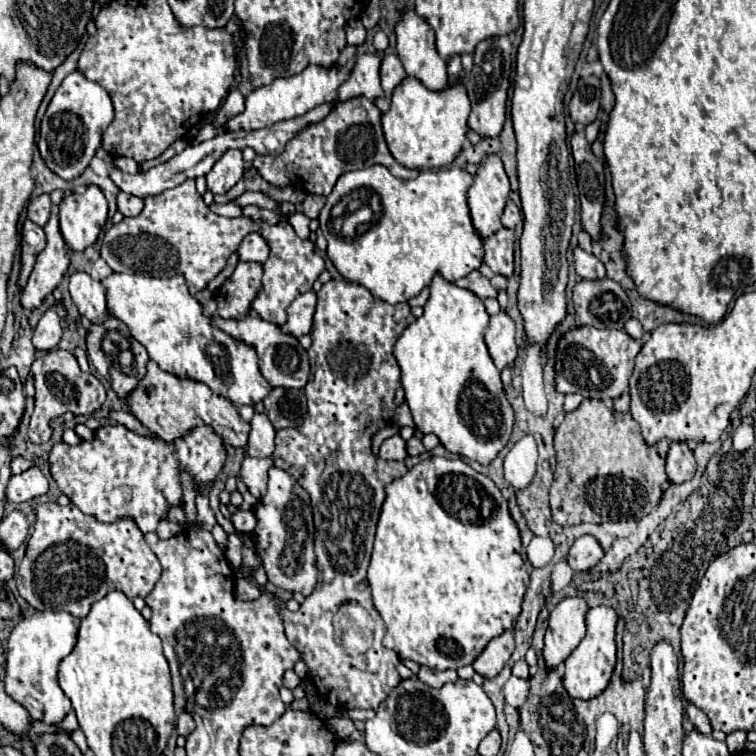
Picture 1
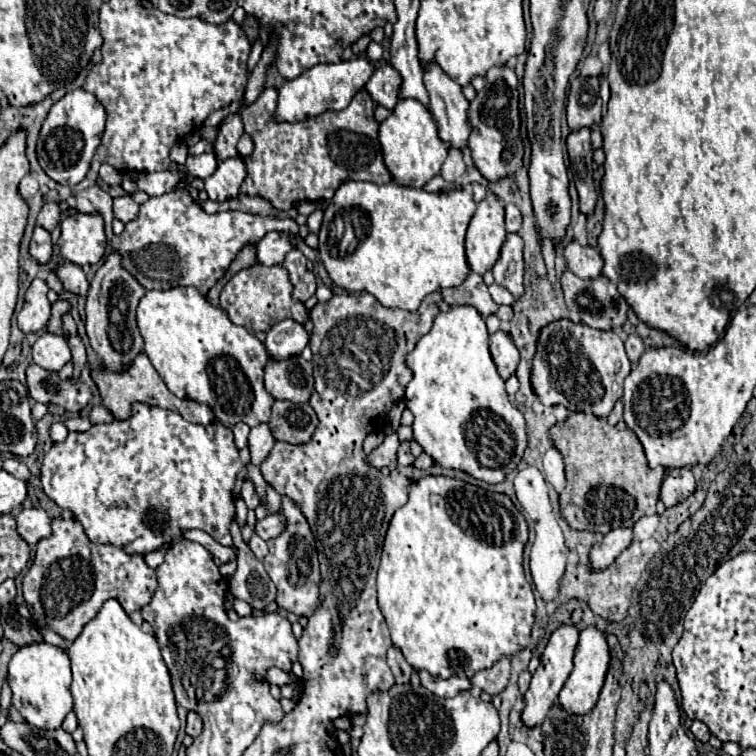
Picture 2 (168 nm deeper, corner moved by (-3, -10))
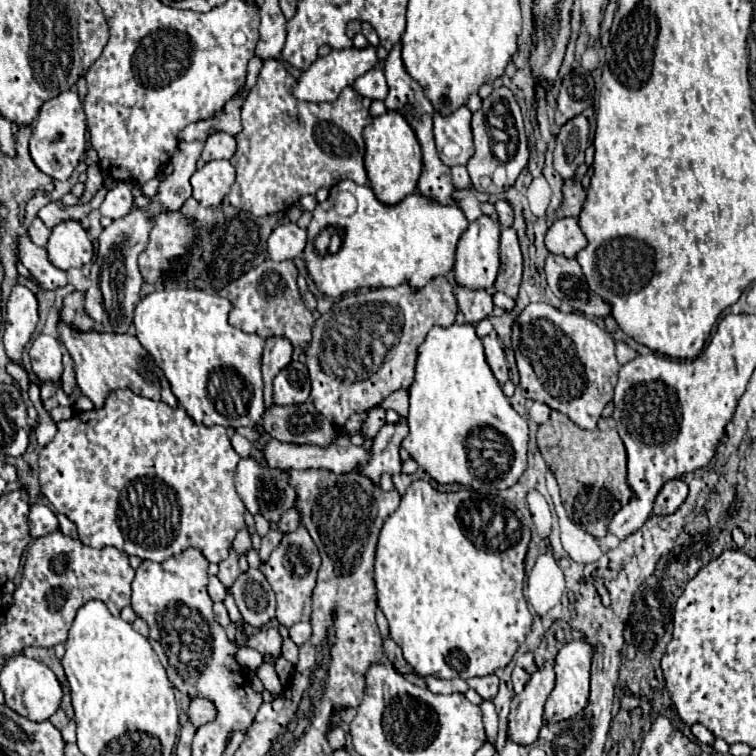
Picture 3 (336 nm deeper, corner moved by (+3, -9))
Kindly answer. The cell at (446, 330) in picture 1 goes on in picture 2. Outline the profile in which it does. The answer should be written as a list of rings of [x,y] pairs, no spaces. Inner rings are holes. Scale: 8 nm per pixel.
[[[451,305],[449,311],[441,311],[427,335],[419,339],[415,349],[407,355],[407,367],[413,379],[405,391],[405,405],[415,415],[413,439],[423,447],[435,463],[447,469],[465,471],[485,483],[501,483],[523,457],[527,447],[525,419],[521,411],[511,405],[505,381],[499,377],[487,345],[487,327],[479,311],[471,305]]]

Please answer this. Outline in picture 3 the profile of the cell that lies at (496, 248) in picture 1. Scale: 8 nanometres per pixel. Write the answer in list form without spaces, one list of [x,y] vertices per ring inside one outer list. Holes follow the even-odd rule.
[[[513,228],[501,230],[501,270],[495,280],[495,290],[503,292],[511,298],[517,298],[519,284],[521,284],[521,270],[523,270],[523,256],[519,250],[517,234]]]

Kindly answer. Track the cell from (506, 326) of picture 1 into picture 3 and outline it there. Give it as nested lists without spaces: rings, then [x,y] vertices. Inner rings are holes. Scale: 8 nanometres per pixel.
[[[491,332],[489,336],[483,338],[483,346],[485,346],[485,358],[487,364],[491,368],[491,372],[495,374],[497,382],[503,386],[509,380],[509,370],[507,370],[507,362],[505,362],[505,354],[503,354],[503,344],[497,338],[495,332]]]

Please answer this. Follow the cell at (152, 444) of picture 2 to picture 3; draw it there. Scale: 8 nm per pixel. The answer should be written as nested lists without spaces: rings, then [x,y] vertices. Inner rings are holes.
[[[113,390],[107,394],[105,404],[101,408],[93,408],[89,412],[75,412],[73,418],[57,422],[55,438],[39,454],[39,466],[41,466],[39,480],[41,480],[41,492],[49,498],[49,502],[55,506],[55,510],[59,514],[65,514],[77,526],[81,542],[85,542],[91,548],[115,546],[117,550],[121,550],[129,556],[139,556],[141,560],[151,560],[151,562],[163,562],[171,556],[181,554],[187,548],[197,548],[199,552],[203,552],[203,556],[209,562],[219,564],[221,560],[227,558],[235,534],[245,528],[245,520],[243,520],[245,506],[233,484],[233,474],[235,474],[237,462],[239,462],[239,454],[231,446],[227,428],[201,426],[201,424],[195,424],[181,408],[173,408],[173,406],[167,406],[165,402],[137,396],[131,390]]]

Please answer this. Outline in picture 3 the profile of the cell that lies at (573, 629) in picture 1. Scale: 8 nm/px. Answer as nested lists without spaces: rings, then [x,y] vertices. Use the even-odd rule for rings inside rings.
[[[545,662],[535,674],[531,674],[525,690],[513,698],[507,722],[509,738],[515,744],[531,746],[537,740],[539,728],[543,726],[543,706],[553,690],[553,682],[553,662]]]

